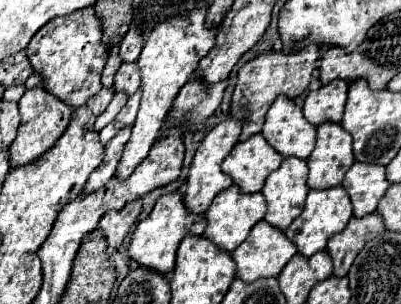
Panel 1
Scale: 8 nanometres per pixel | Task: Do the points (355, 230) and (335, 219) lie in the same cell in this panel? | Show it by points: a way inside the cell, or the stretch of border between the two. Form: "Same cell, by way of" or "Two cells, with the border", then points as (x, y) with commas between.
Two cells, with the border (326, 250), (329, 238), (342, 232), (353, 217)

